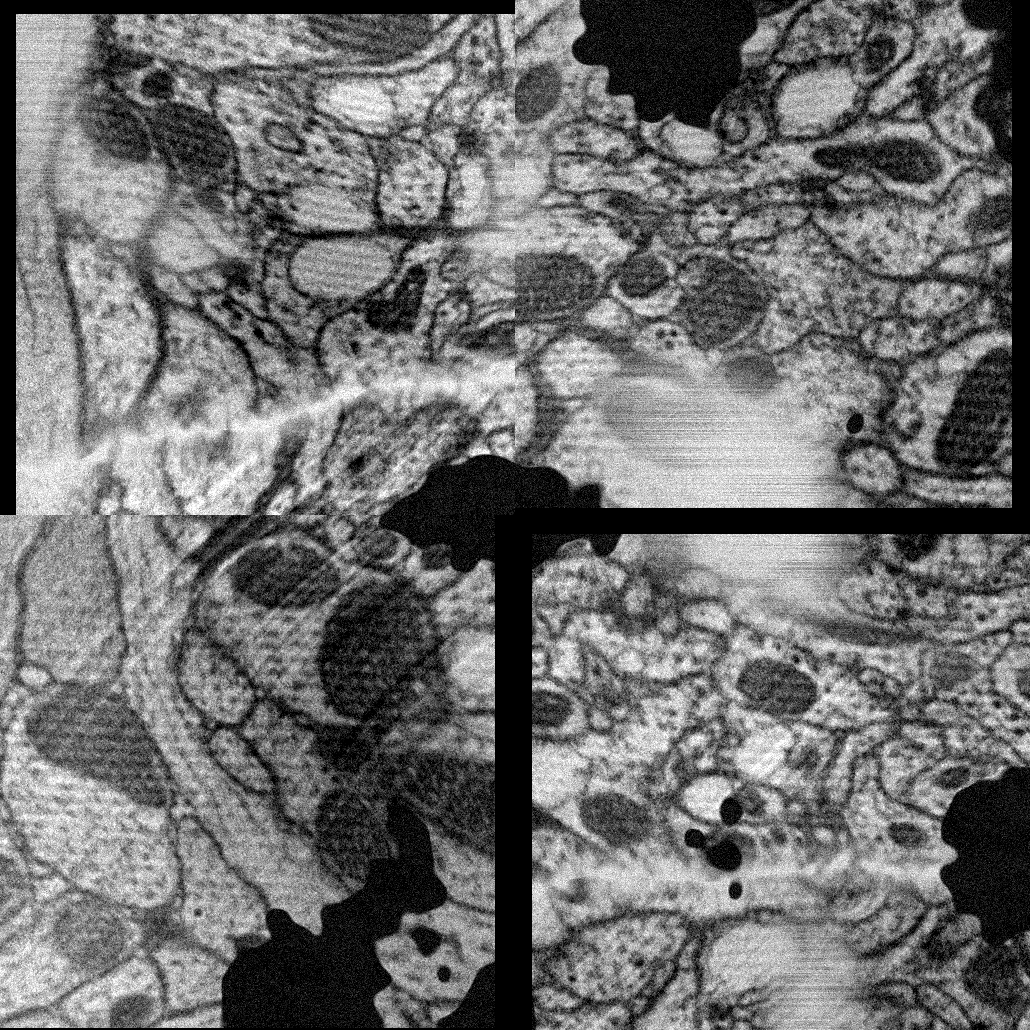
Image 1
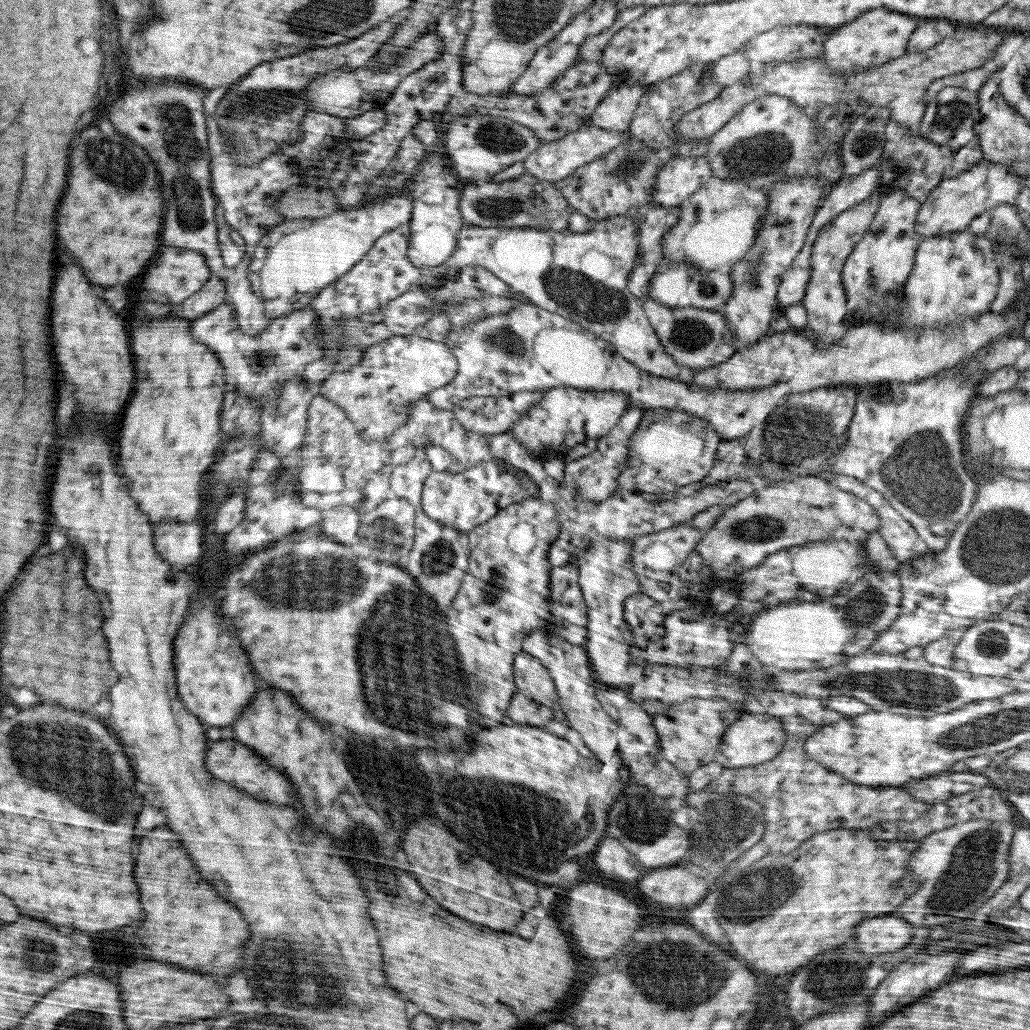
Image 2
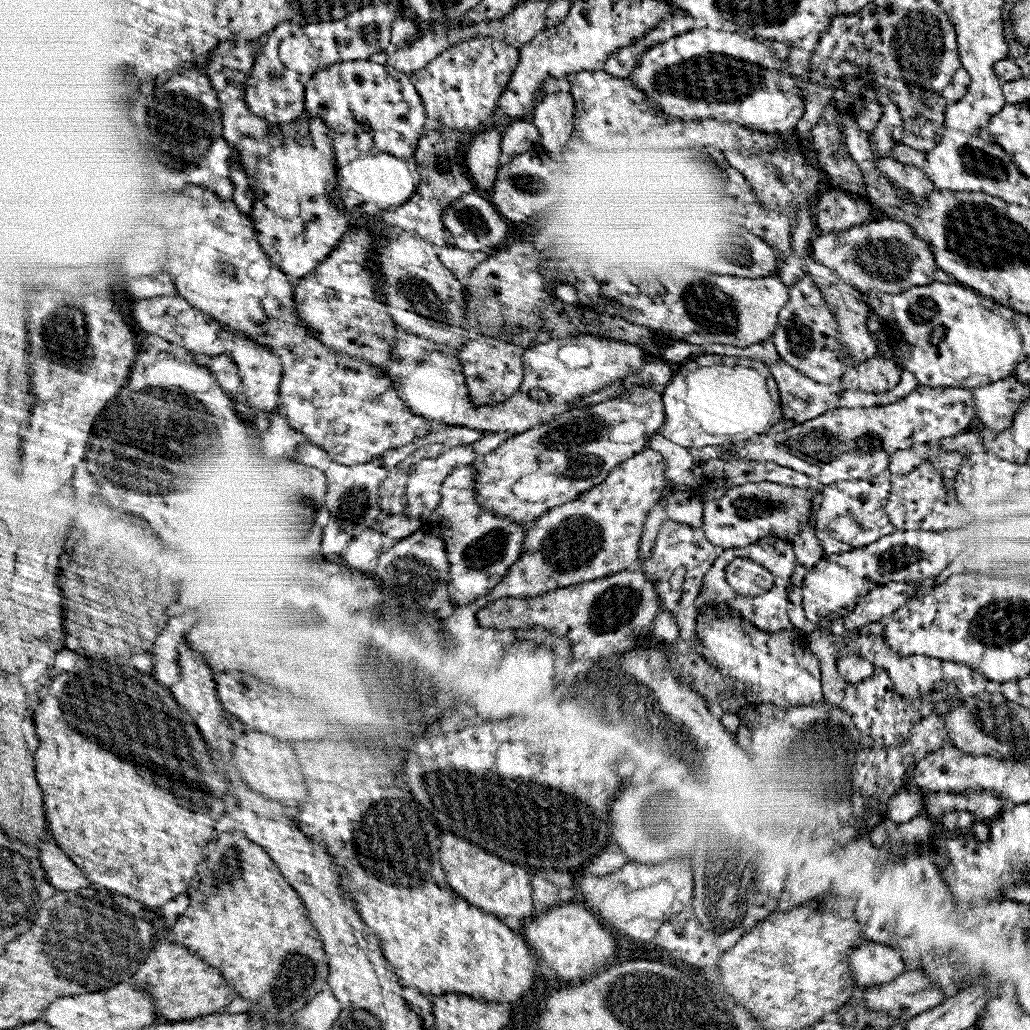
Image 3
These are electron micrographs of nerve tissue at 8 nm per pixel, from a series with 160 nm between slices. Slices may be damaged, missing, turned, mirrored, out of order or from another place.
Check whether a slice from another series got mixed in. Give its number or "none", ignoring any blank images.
none

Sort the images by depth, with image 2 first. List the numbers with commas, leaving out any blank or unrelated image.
2, 1, 3

